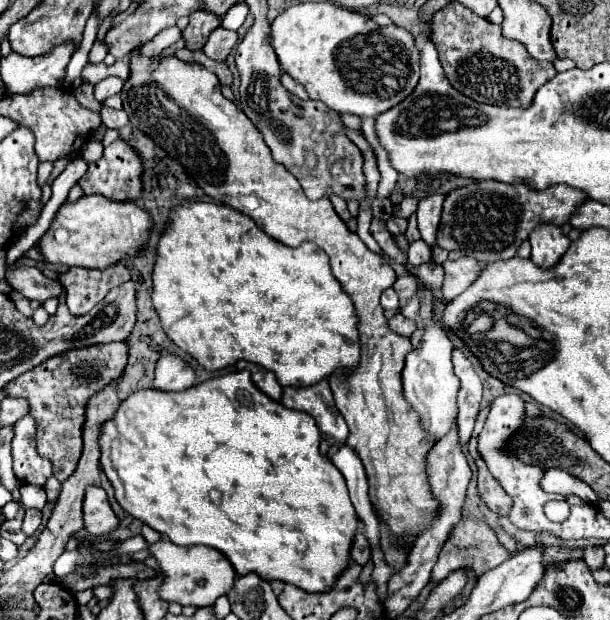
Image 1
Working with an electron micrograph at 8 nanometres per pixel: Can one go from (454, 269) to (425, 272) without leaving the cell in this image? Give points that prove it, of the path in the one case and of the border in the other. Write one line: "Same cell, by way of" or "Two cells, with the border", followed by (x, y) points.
Two cells, with the border (442, 265), (442, 268), (444, 268), (444, 284), (442, 284), (442, 292), (444, 298), (447, 301)

